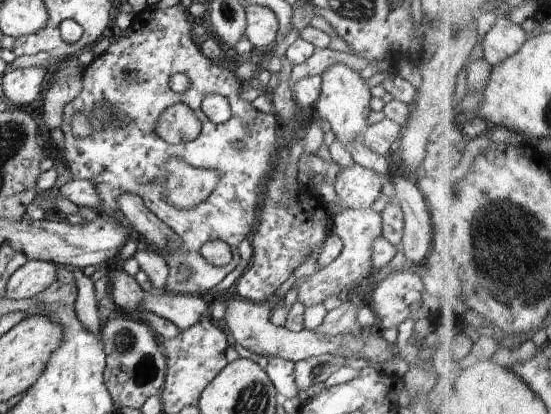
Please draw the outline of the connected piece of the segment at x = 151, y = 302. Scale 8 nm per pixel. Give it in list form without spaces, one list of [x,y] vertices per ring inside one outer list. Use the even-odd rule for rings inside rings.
[[[167,291],[158,296],[144,293],[141,309],[170,321],[180,332],[187,331],[196,323],[211,319],[211,299],[206,296],[172,294]]]

